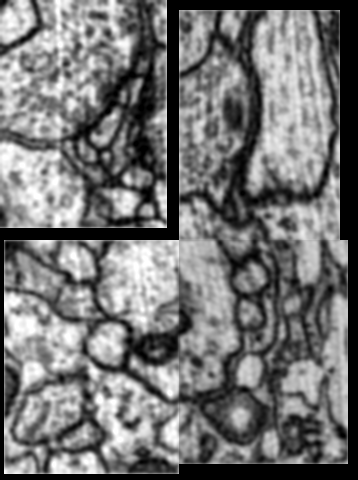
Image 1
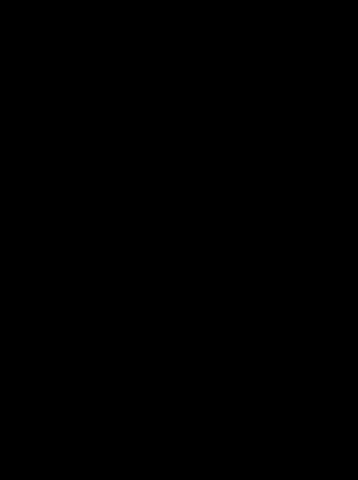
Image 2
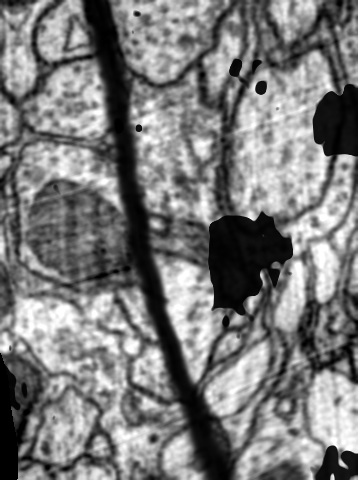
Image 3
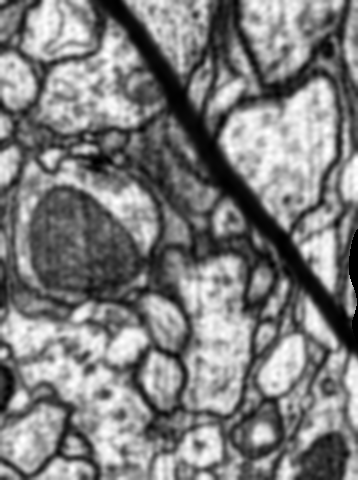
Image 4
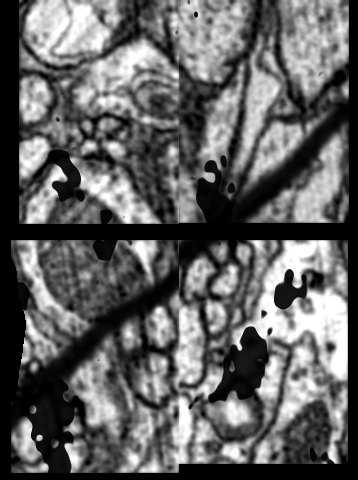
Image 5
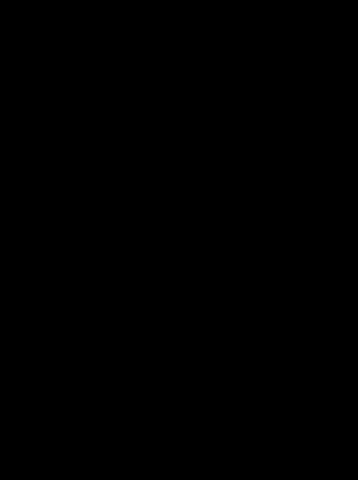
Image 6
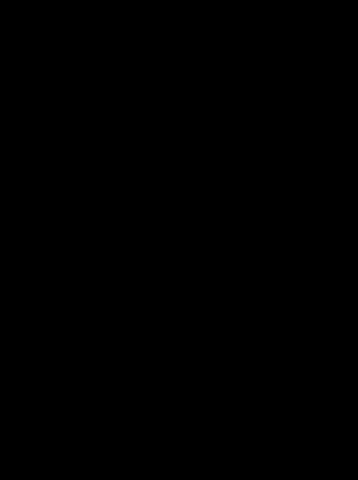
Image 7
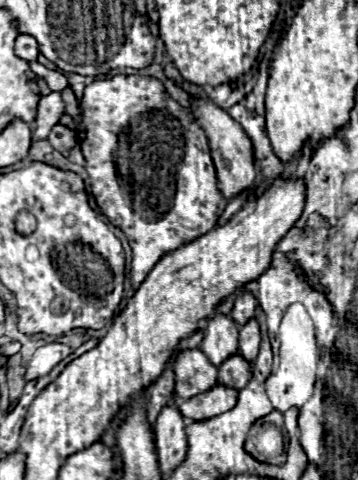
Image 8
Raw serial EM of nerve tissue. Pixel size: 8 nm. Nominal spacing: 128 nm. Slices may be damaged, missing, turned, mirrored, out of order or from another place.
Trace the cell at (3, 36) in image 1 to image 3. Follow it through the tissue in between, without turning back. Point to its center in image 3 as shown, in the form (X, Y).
(53, 30)

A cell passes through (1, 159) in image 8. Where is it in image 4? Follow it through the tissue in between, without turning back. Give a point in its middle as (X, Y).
(17, 85)

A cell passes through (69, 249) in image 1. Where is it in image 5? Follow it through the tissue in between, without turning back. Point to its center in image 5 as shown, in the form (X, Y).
(158, 328)

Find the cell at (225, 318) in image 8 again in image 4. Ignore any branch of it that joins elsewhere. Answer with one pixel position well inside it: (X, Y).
(260, 285)

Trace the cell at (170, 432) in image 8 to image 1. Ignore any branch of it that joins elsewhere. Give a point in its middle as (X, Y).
(108, 342)

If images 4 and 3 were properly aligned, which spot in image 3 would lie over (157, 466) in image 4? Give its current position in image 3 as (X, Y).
(167, 464)

